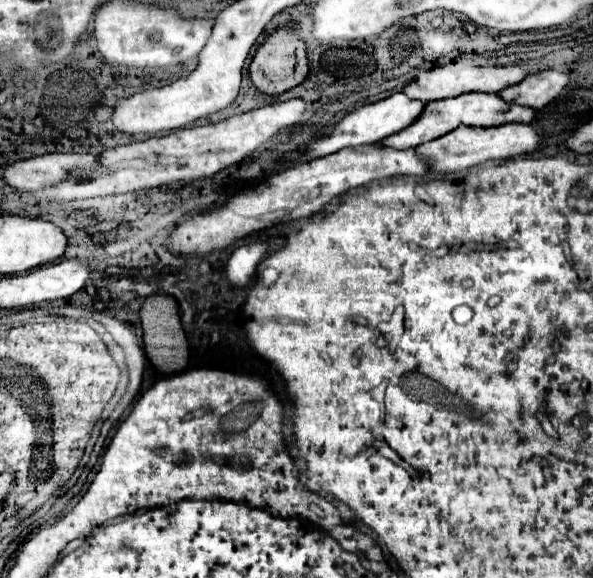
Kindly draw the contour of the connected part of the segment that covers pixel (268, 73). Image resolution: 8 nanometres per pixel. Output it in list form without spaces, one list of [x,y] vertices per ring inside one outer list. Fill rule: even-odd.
[[[278,28],[272,36],[266,38],[266,42],[256,50],[256,56],[252,58],[250,64],[252,70],[252,84],[258,92],[268,94],[268,96],[278,96],[284,94],[292,88],[296,88],[298,84],[302,84],[310,72],[308,68],[308,58],[306,58],[306,44],[304,40],[298,36],[296,30],[290,28]]]

